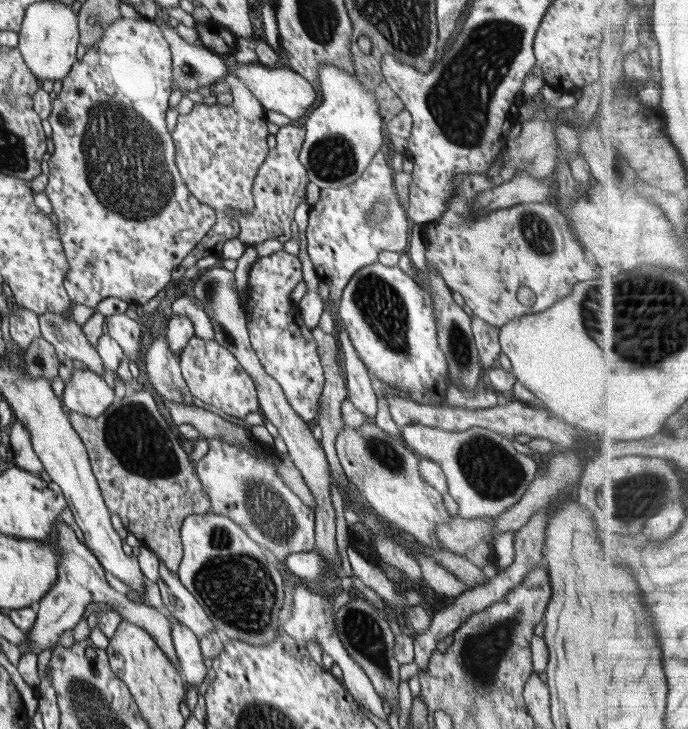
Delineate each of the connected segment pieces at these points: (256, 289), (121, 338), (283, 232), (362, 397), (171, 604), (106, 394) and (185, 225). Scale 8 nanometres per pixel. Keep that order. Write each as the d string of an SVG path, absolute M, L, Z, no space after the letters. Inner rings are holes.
M285 251L258 258L249 272L248 297L243 305L252 348L265 371L278 381L286 400L303 421L318 418L318 404L325 385L324 367L311 330L299 319L298 308L290 299L296 284L303 280L302 264Z
M126 313L107 316L105 321L108 335L122 347L125 356L136 361L143 351L140 346L140 340L142 340L141 324L128 317Z
M282 126L275 135L276 147L270 149L264 163L256 172L252 182L252 199L254 210L229 210L228 217L234 217L240 225L238 238L247 246L253 246L264 240L288 242L292 239L292 222L294 210L298 204L306 201L306 187L310 180L306 167L300 164L298 156L304 143L304 128L298 126Z
M342 328L338 335L340 350L344 356L344 374L346 374L347 399L365 416L366 423L375 423L378 412L376 394L371 385L371 375L360 360L348 333Z
M165 564L160 565L156 584L165 608L196 637L202 639L208 633L216 632L208 614L181 583L176 573L168 570Z
M74 369L60 400L67 411L96 418L114 403L116 394L103 376L90 370Z
M123 16L118 20L113 20L109 28L105 29L101 39L93 44L92 48L86 49L83 59L76 60L71 71L61 80L62 90L52 101L51 114L47 120L52 126L51 138L54 141L54 153L48 161L50 174L44 194L50 199L53 212L58 218L57 231L62 239L62 248L64 248L64 256L66 256L69 268L64 279L64 288L71 301L96 308L104 298L118 297L120 300L125 300L131 307L137 307L146 304L158 292L164 290L172 280L170 276L172 270L180 267L184 258L190 255L196 244L208 234L208 231L216 224L217 216L213 208L202 204L190 194L175 164L176 148L174 148L174 140L166 124L166 114L169 109L168 98L170 98L173 83L172 51L160 27L156 22L144 17L130 19ZM64 117L69 122L67 126L61 123L61 118Z

